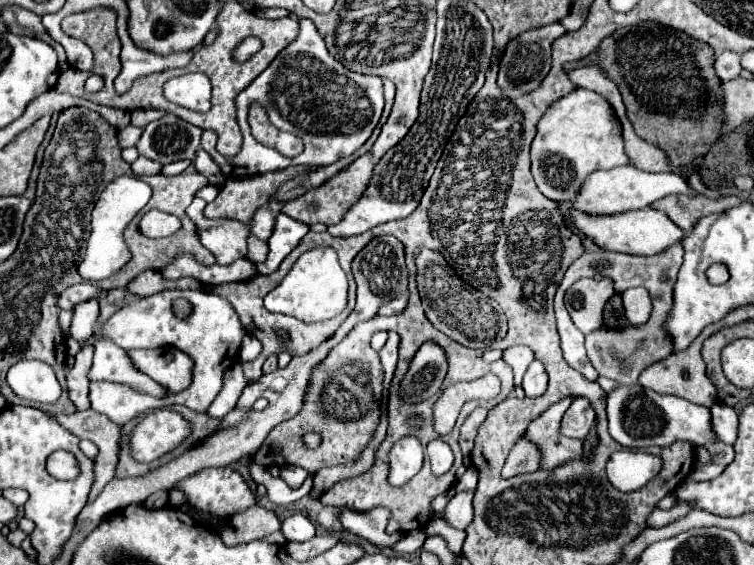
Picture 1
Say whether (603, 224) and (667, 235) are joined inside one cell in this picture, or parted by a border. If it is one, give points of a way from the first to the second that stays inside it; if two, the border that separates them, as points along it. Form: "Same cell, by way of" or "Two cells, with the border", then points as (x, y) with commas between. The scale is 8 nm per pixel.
Same cell, by way of (635, 230)

